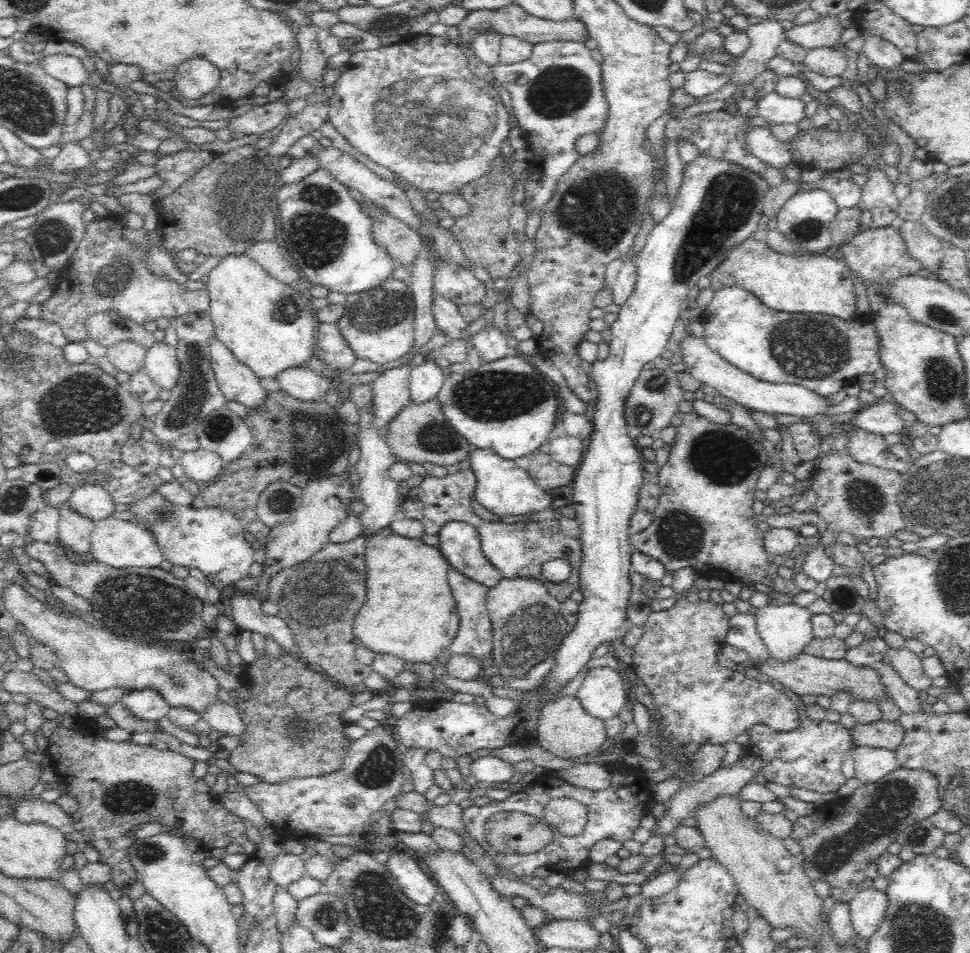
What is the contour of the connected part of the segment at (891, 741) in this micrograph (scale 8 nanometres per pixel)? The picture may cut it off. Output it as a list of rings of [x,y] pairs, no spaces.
[[[879,721],[873,724],[856,724],[851,728],[851,740],[859,746],[883,748],[895,752],[905,737],[905,730],[898,722]]]

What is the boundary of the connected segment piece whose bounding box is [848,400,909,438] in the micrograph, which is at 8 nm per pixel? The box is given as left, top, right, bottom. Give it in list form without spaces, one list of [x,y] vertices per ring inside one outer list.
[[[879,400],[871,407],[866,406],[850,416],[848,421],[854,427],[865,428],[882,436],[894,433],[906,438],[908,434],[909,425],[898,415],[896,405],[888,401]]]

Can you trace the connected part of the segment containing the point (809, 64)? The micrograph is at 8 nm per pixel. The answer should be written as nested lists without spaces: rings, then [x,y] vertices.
[[[834,47],[812,48],[806,53],[802,65],[824,78],[842,77],[846,70],[846,54]]]

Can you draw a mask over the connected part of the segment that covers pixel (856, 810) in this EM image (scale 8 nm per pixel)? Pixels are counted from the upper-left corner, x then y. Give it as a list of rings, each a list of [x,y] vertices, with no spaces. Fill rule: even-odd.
[[[898,768],[883,779],[865,784],[855,790],[850,798],[839,797],[831,804],[817,809],[814,815],[802,817],[793,824],[791,837],[802,848],[804,870],[813,881],[826,880],[835,900],[851,901],[860,890],[859,884],[866,880],[864,870],[888,853],[888,848],[897,842],[898,835],[910,824],[929,819],[940,807],[941,800],[936,777],[931,772]]]

